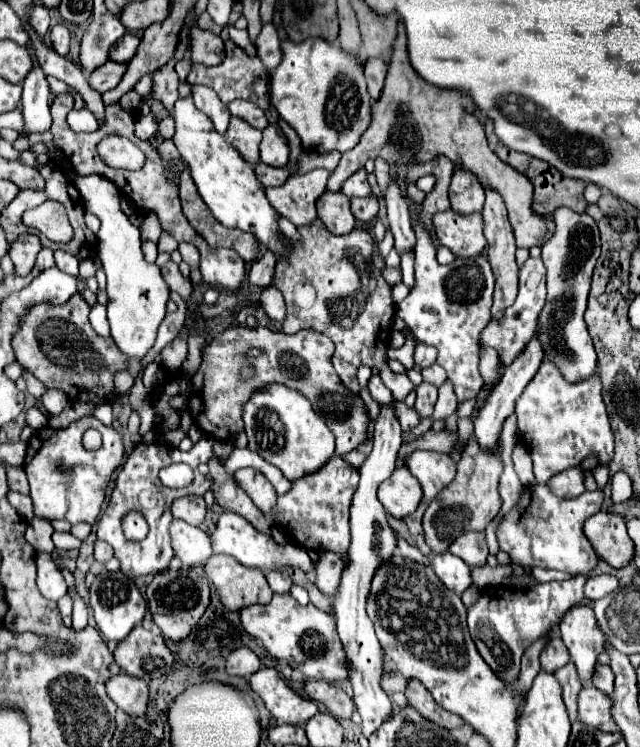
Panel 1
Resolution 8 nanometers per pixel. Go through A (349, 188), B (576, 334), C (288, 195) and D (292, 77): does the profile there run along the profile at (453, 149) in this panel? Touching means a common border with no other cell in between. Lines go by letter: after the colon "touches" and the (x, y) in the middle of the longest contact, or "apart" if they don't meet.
A: touches (350, 176)
B: touches (553, 231)
C: touches (327, 181)
D: touches (363, 131)

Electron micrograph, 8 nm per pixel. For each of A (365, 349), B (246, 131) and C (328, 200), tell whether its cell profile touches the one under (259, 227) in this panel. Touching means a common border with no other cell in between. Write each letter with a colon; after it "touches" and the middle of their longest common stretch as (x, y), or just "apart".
A: touches (290, 254)
B: touches (237, 151)
C: apart

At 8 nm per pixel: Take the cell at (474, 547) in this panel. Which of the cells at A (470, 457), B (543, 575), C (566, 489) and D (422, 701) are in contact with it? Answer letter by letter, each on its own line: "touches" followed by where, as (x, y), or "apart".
A: touches (463, 534)
B: apart
C: apart
D: apart

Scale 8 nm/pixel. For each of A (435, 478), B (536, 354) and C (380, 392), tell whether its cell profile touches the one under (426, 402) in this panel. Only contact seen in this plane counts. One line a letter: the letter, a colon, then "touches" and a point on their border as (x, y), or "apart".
A: apart
B: apart
C: apart

